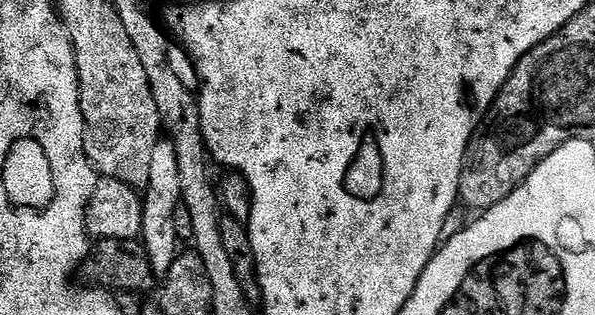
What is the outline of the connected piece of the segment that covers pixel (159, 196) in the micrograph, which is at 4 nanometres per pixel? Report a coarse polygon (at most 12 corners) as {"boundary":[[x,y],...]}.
{"boundary":[[153,145],[141,232],[154,275],[179,253],[181,205],[173,145]]}

